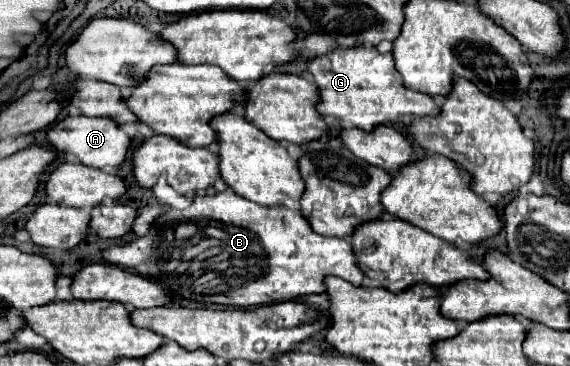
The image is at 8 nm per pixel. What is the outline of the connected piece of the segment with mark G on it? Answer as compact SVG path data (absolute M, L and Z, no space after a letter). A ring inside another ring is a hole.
M373 46L329 50L323 56L307 60L307 70L319 88L319 102L315 104L317 112L335 116L345 126L371 130L377 124L399 122L403 116L427 116L439 112L439 106L431 96L405 88L401 74L395 70L393 56L381 54Z

